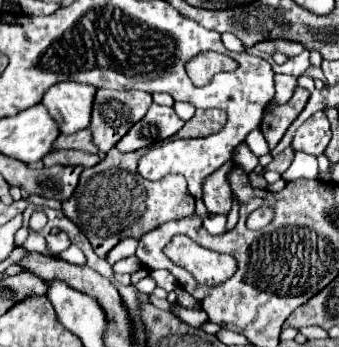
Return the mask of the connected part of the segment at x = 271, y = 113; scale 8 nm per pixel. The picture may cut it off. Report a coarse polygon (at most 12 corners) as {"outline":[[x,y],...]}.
{"outline":[[296,88],[280,106],[268,108],[260,130],[276,148],[282,134],[304,110],[308,90]]}

